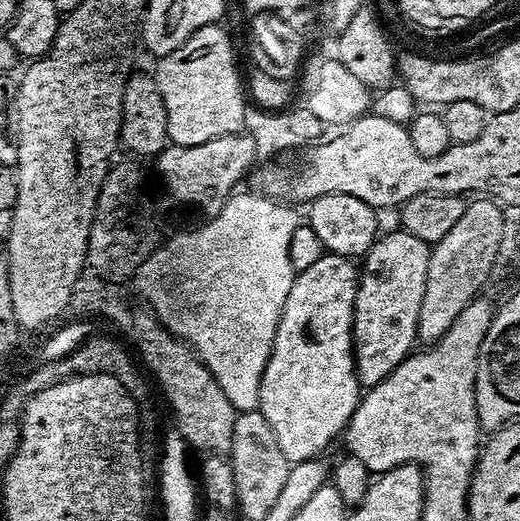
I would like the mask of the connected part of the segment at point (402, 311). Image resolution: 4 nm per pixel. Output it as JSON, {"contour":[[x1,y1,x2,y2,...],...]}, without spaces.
{"contour":[[406,232,391,238,369,262,369,273,359,295,359,361,368,383,388,379,413,353,413,328,429,284,432,243]]}

